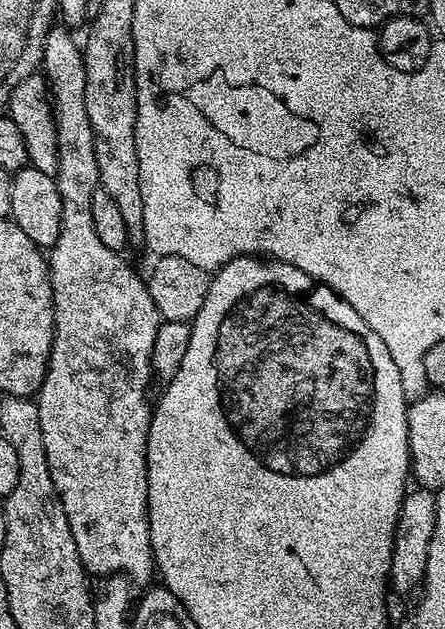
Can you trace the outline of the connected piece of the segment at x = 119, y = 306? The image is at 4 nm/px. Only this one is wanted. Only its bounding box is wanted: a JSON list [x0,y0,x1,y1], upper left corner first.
[34,28,162,588]

